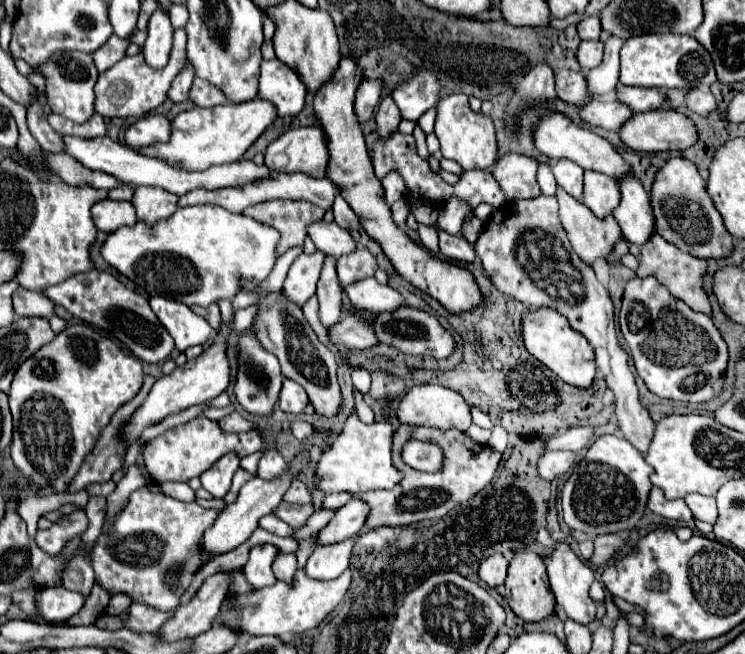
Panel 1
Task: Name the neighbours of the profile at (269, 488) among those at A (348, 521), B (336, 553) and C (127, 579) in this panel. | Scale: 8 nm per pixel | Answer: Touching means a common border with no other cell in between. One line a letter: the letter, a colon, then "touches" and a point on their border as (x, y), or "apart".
A: apart
B: apart
C: touches (203, 535)

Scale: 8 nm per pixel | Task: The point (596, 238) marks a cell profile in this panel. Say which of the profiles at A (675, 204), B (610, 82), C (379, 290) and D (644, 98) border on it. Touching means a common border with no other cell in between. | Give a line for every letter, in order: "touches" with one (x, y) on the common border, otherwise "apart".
A: apart
B: apart
C: apart
D: apart

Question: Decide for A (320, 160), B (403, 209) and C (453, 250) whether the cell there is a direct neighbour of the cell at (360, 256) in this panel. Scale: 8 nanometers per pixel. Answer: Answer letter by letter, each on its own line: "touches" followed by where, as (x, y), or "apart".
A: apart
B: apart
C: apart

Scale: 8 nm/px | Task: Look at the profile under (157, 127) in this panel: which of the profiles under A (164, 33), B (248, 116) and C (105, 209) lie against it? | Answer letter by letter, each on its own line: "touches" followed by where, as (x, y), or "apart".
A: apart
B: touches (160, 142)
C: apart

